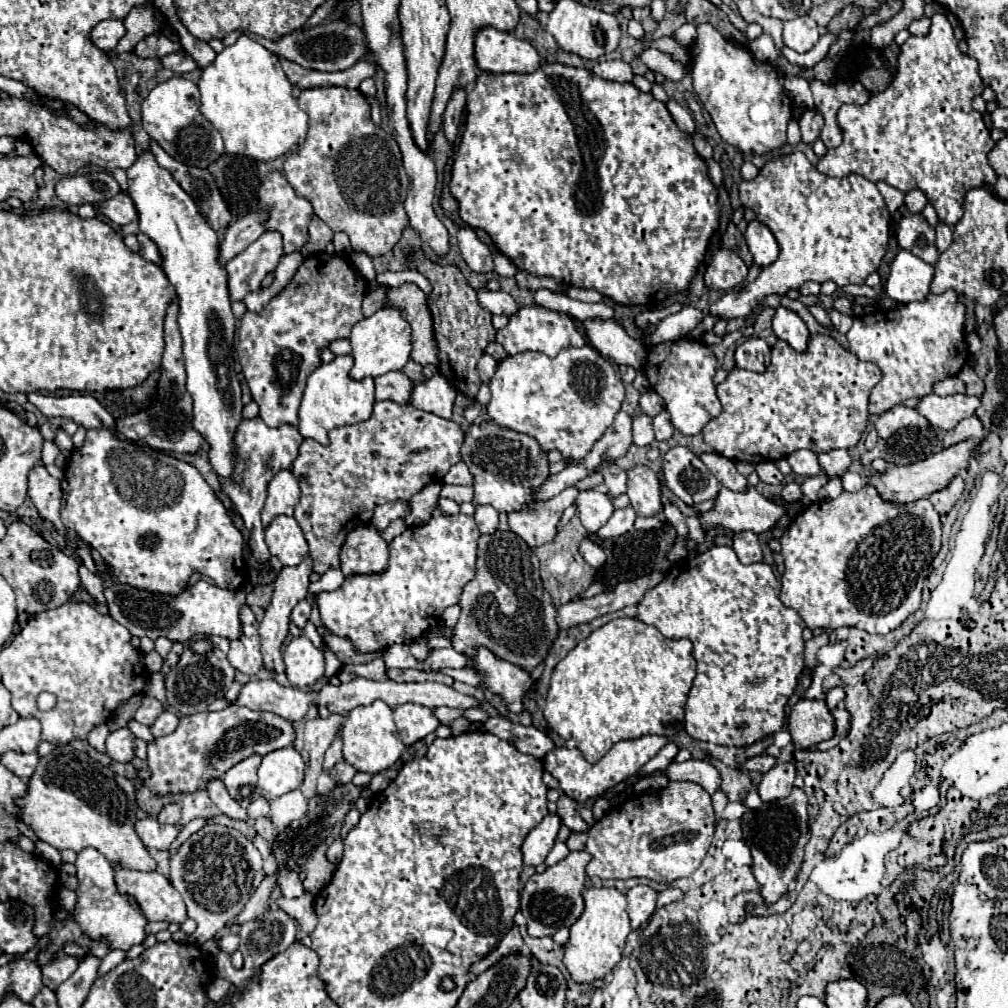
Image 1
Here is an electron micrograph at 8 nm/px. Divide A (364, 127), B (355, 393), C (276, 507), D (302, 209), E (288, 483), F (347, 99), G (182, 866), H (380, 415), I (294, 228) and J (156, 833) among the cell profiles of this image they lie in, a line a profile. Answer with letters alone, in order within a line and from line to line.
A F
B
C E
D I
G
H
J

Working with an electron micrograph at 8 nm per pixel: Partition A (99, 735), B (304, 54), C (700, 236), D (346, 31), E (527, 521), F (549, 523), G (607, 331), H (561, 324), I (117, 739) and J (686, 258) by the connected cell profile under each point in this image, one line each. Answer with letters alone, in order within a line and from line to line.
A
B D
C J
E F
G
H
I

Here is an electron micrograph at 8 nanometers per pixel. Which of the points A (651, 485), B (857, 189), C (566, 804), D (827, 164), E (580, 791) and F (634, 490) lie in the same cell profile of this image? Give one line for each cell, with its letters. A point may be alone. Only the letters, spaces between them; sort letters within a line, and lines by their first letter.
A F
B
C
D
E

